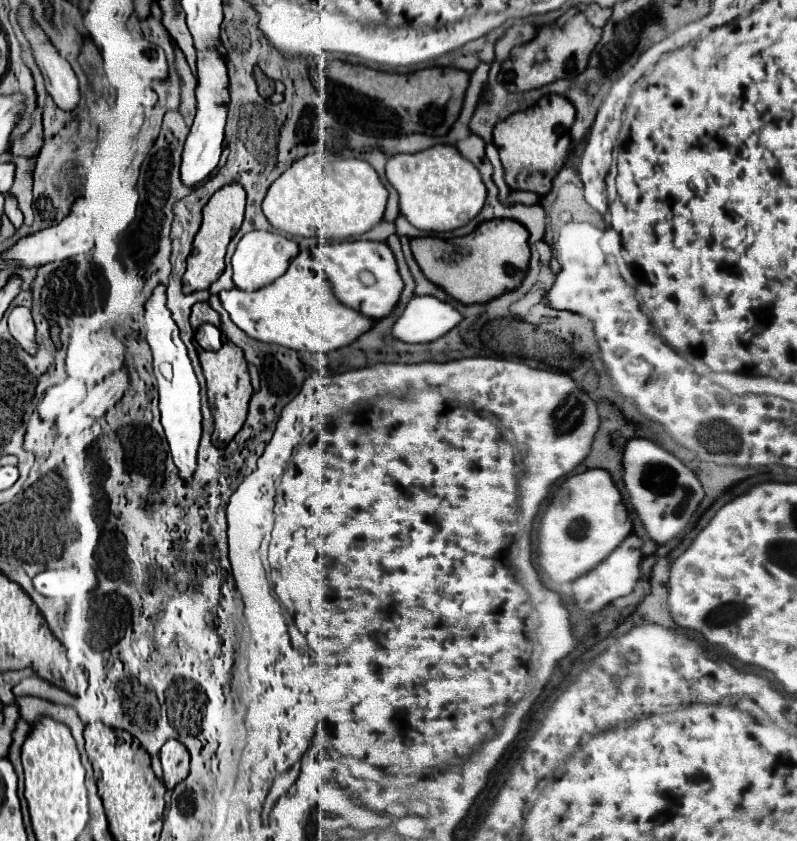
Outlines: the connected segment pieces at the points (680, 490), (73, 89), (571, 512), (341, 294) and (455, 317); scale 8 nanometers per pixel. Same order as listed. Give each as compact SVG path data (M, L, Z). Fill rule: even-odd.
M632 438L626 444L624 484L638 518L642 520L650 538L658 544L666 544L676 538L688 526L696 506L704 498L702 484L694 472L686 468L674 454L646 438Z
M22 14L22 26L26 32L26 38L30 40L34 48L36 62L42 68L42 74L46 78L46 88L52 96L52 100L62 108L64 112L76 112L80 106L80 86L74 70L70 64L56 52L52 44L46 42L46 36L40 28L34 28L30 22L30 14Z
M592 468L570 476L554 494L540 522L540 568L554 582L574 582L584 576L584 572L596 568L596 564L618 548L630 532L632 522L622 502L622 494L606 470Z
M356 240L356 242L340 242L340 244L326 244L316 250L316 258L326 266L328 280L332 282L332 288L342 304L348 304L348 308L356 308L358 312L364 312L364 316L372 320L380 320L392 312L396 306L400 292L404 288L402 278L398 274L396 258L386 242L370 242L370 240ZM368 270L374 274L376 282L366 286L360 282L360 272Z
M414 296L396 320L392 334L402 342L432 342L450 332L462 320L450 304L434 296Z

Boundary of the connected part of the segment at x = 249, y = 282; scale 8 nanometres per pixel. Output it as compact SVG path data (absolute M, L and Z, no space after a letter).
M256 230L250 234L244 234L242 240L238 242L238 248L232 256L232 266L234 266L234 284L246 292L258 290L264 284L274 282L278 276L282 276L290 262L298 256L298 244L294 240L288 240L280 234L266 232L266 230Z

